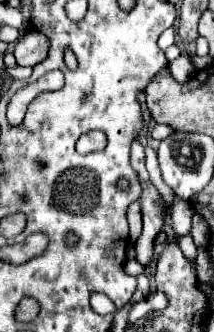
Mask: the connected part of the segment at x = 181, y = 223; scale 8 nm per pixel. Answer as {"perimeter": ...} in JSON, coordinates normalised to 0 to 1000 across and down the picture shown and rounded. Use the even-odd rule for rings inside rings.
{"perimeter":[[[813,599],[804,623],[794,623],[794,666],[804,666],[804,696],[822,708],[879,708],[888,696],[888,672],[897,672],[897,648],[907,648],[907,630],[897,617],[860,611],[850,599]]]}

